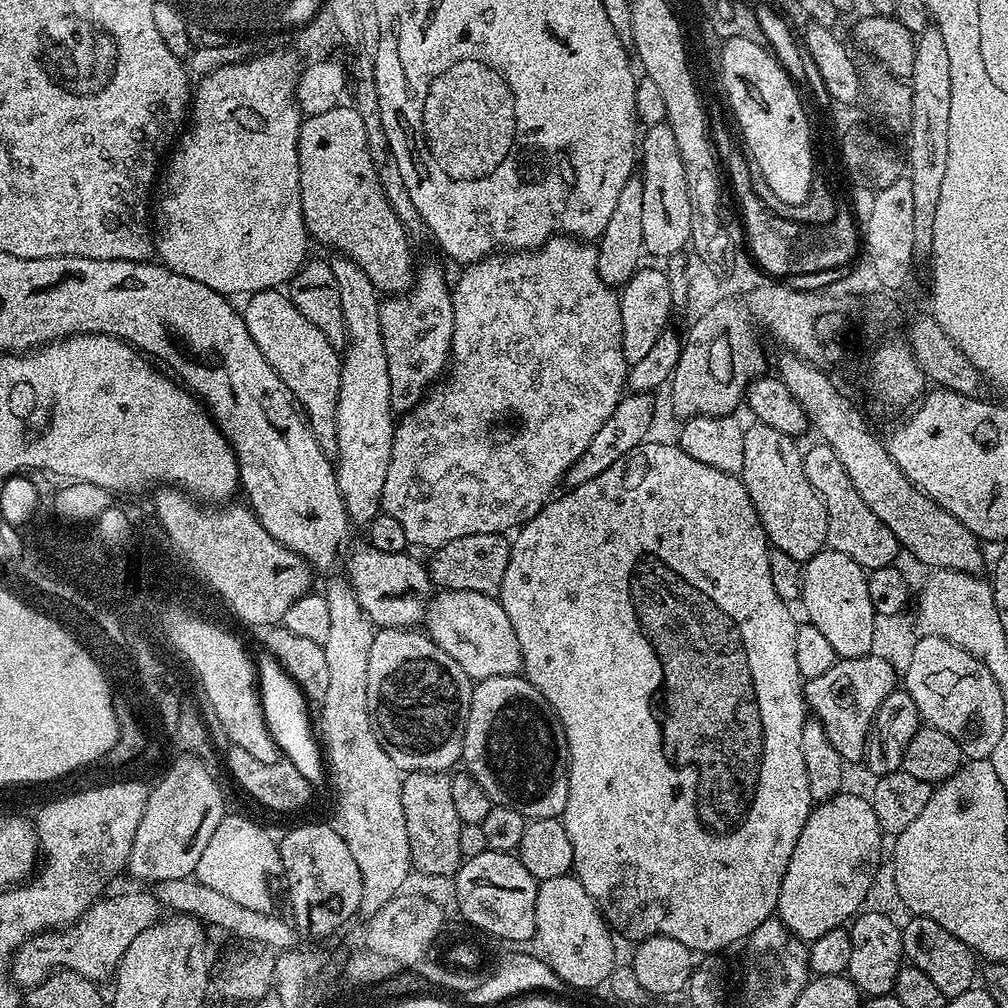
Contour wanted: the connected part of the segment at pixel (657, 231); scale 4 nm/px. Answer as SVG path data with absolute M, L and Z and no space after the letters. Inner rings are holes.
M667 122L644 128L642 139L638 144L638 172L644 177L642 182L642 234L644 250L649 257L667 258L685 251L689 247L692 235L692 207L690 206L690 190L686 182L686 170L682 166L682 154L678 154L678 141L674 138L674 130L670 130Z

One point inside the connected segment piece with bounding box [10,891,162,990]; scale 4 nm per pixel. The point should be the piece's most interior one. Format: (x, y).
(93, 946)

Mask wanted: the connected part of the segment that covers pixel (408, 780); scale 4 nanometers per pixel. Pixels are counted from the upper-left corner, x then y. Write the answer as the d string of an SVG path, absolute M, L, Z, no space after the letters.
M409 772L402 779L402 810L406 814L406 834L410 838L413 869L428 876L451 877L462 863L458 834L462 827L450 795L452 776L443 772Z

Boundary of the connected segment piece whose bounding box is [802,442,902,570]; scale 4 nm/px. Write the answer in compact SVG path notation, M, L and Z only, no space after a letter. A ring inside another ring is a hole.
M816 442L813 448L805 447L802 452L806 478L810 478L810 486L822 498L826 506L826 522L828 523L827 547L834 552L841 552L854 562L858 562L865 570L873 568L887 568L893 563L896 555L901 555L900 543L890 534L890 526L862 502L858 490L854 490L854 482L842 470L842 462L838 462L838 454L830 450L830 446L823 442Z

